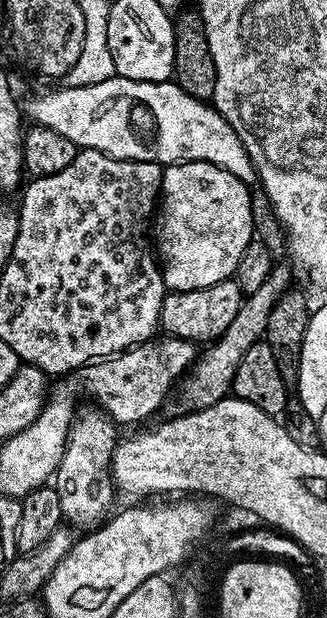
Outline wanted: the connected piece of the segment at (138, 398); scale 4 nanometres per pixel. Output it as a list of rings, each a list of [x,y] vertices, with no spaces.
[[[164,334],[159,338],[145,340],[142,344],[135,344],[125,352],[93,362],[83,369],[82,375],[92,387],[92,396],[96,399],[93,401],[103,408],[117,425],[139,425],[144,422],[139,420],[144,420],[160,407],[160,410],[165,407],[178,381],[194,363],[192,348],[193,341]]]

